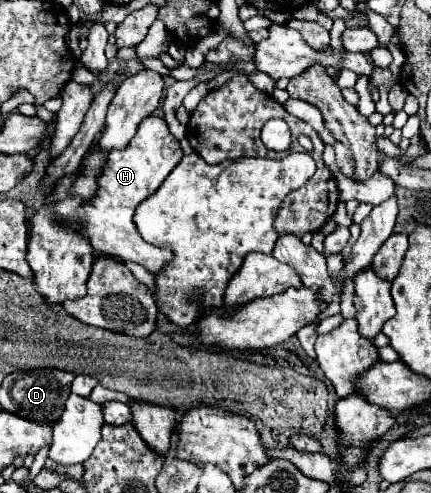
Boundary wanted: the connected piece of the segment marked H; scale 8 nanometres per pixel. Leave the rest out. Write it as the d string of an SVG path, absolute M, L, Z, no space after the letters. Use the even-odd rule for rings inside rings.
M147 117L141 121L137 135L131 139L127 149L111 151L107 155L107 165L99 179L99 191L91 201L83 203L77 197L69 197L67 189L71 181L75 179L75 175L61 179L59 187L55 187L53 197L49 201L55 203L55 213L63 221L67 221L79 231L85 231L85 237L89 237L95 251L105 253L105 255L115 255L123 261L133 261L155 275L155 273L161 273L165 265L173 259L173 251L145 243L137 231L133 215L135 215L137 205L161 187L167 175L177 167L181 157L183 157L181 145L169 133L165 119Z

